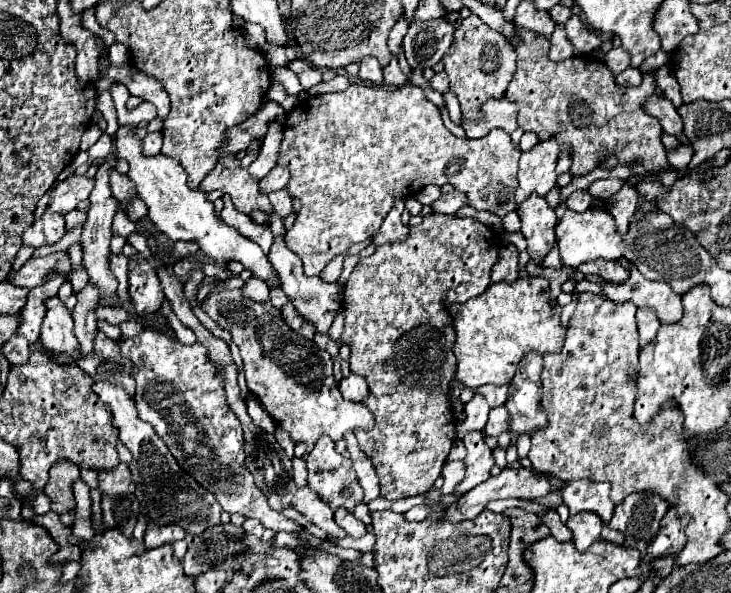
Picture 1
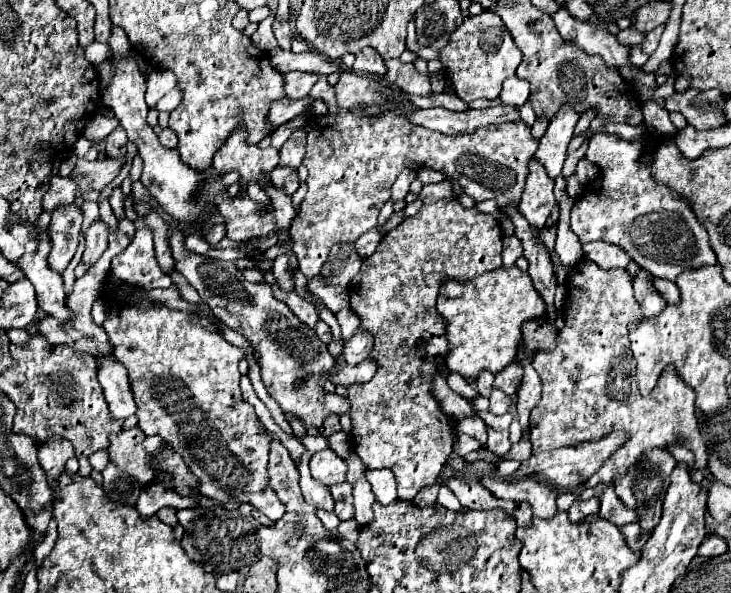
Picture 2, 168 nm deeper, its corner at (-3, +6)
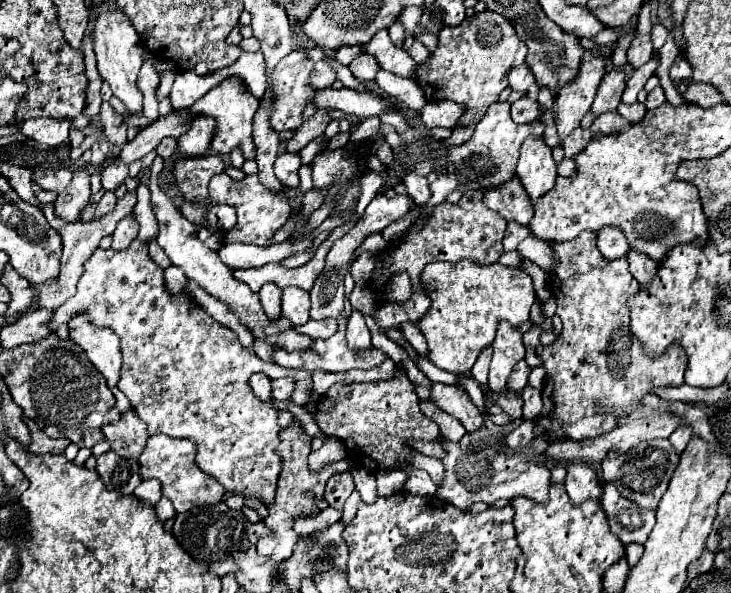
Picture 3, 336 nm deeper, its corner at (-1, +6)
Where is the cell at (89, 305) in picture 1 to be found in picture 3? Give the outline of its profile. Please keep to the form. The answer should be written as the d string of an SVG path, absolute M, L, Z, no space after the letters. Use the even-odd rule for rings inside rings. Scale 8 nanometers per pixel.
M105 192L105 196L101 198L101 202L95 208L95 214L107 214L107 212L111 212L115 208L115 202L117 202L115 192Z

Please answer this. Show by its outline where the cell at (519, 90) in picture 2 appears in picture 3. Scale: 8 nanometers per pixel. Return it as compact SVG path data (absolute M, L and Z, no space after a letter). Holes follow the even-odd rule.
M521 64L521 66L515 66L511 72L509 72L509 86L517 92L525 92L531 84L535 82L535 76L533 72L529 70L527 64Z

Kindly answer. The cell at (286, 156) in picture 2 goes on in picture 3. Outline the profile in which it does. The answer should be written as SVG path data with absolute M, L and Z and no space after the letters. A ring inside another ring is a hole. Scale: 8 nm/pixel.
M319 108L311 118L307 118L307 120L303 122L303 126L295 132L293 140L289 140L287 150L289 150L289 152L299 152L299 150L301 150L303 146L307 146L313 138L321 136L321 134L325 132L327 124L331 122L329 112L331 112L329 108Z

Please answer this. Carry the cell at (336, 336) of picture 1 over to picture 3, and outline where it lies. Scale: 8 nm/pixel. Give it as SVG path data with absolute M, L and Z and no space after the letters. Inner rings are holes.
M331 436L331 438L327 438L327 442L317 452L309 454L309 468L313 472L317 472L327 464L333 464L333 462L345 460L345 458L347 458L347 448L345 448L343 440Z

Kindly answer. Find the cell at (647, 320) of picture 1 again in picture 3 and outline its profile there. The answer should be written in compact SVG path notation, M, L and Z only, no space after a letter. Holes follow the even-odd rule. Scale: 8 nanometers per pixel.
M629 250L627 254L627 260L629 260L629 270L631 274L637 278L637 282L643 286L647 282L651 282L651 278L657 274L657 266L655 260L651 260L647 254L643 252L637 252L637 250Z

